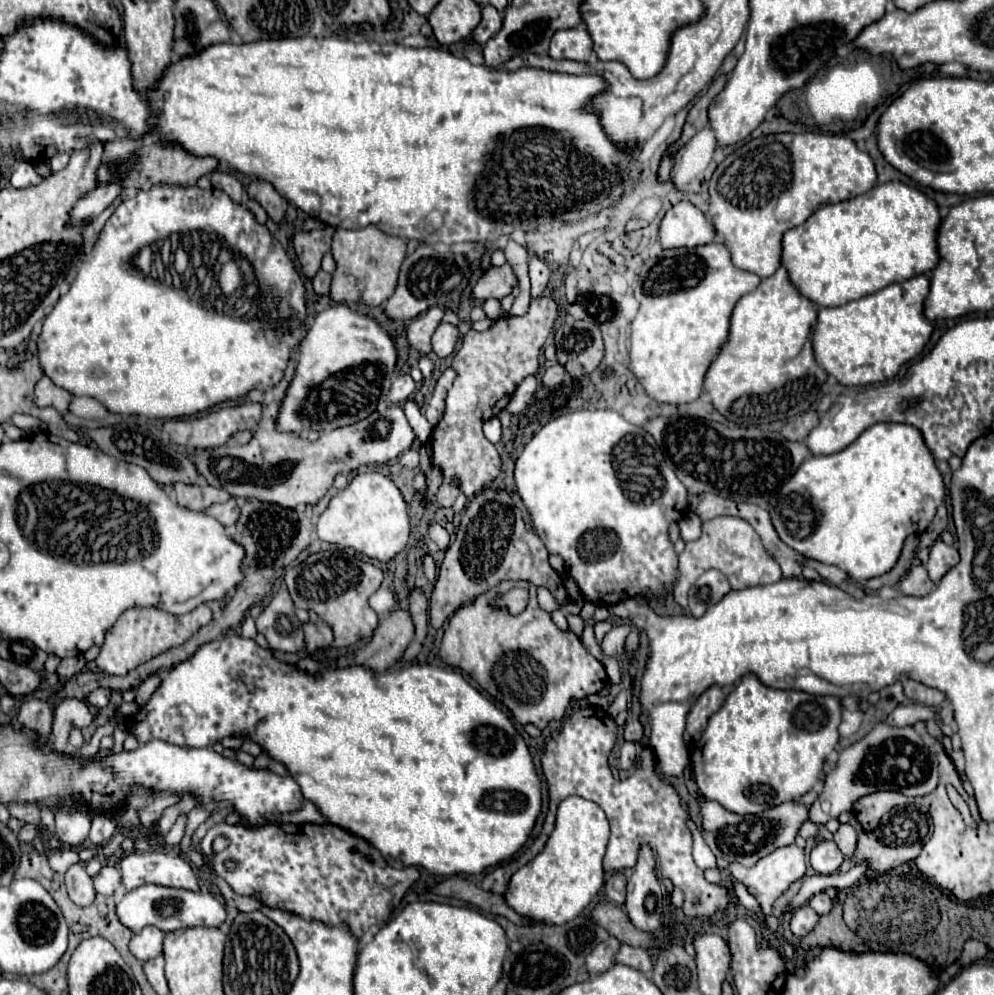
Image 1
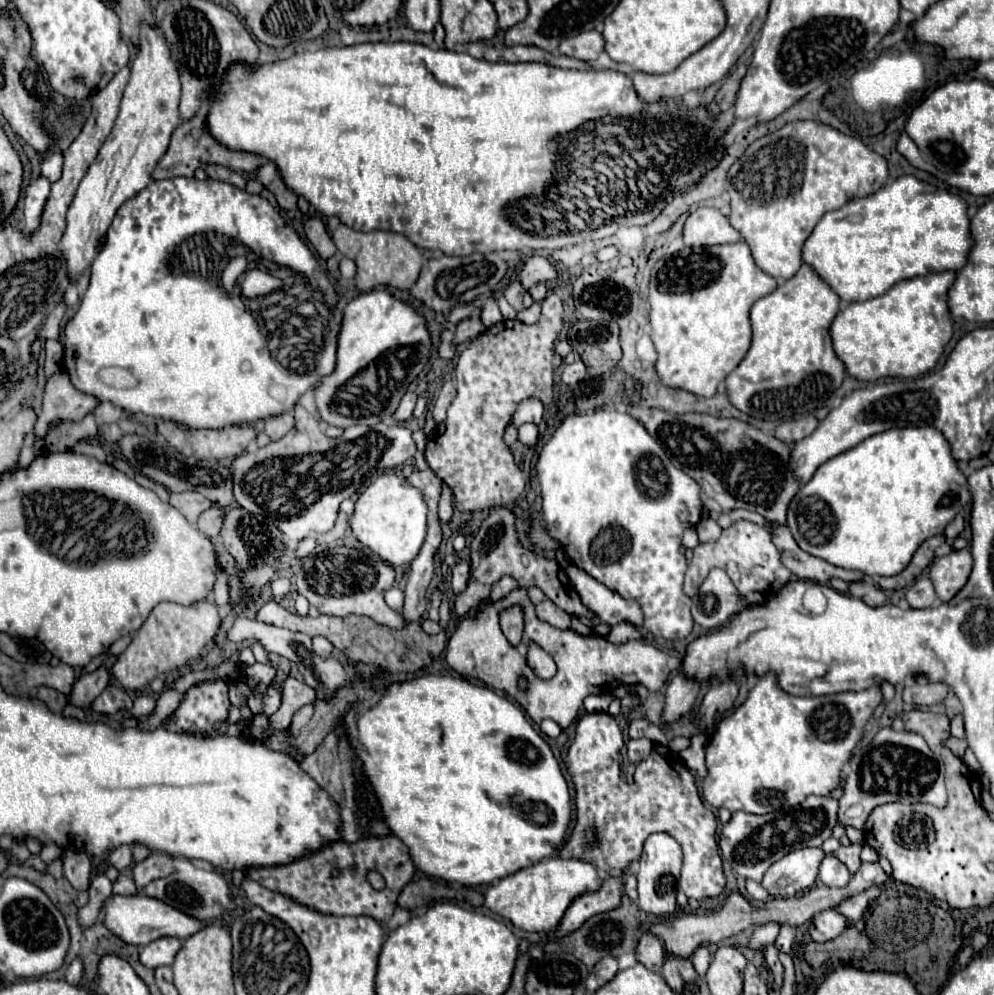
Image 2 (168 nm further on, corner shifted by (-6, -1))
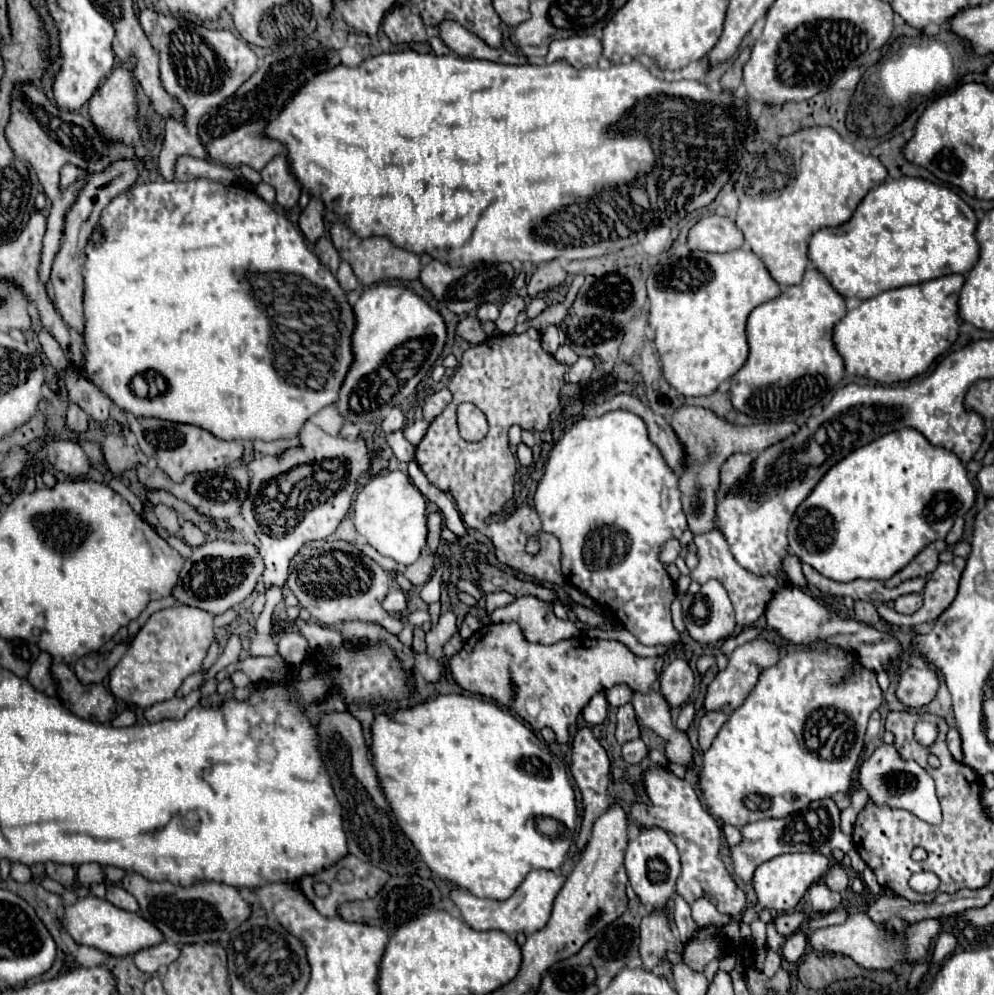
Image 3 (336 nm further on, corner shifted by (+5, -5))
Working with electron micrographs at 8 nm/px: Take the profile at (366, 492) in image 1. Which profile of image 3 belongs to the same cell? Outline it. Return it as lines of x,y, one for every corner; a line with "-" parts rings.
390,471
384,477
374,477
356,495
356,501
354,501
354,527
380,555
392,557
400,565
410,565
410,563
414,563
418,559
418,555
420,555
420,551
422,551
422,547
426,543
426,499
410,483
406,473

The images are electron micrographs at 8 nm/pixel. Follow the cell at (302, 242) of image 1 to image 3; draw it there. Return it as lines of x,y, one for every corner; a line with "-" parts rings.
312,197
308,207
302,211
300,219
298,219
298,225
300,225
300,231
306,235
306,239
310,243
316,243
322,235
324,235
324,221
322,221
322,211
324,211
324,205
320,199

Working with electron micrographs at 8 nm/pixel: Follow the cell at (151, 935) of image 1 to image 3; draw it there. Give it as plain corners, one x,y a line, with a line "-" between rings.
160,943
160,945
154,945
154,947
148,947
148,949
142,949
134,955
134,963
140,971
144,973
156,973
160,967
166,967
170,965
176,957
180,955
180,949
172,943

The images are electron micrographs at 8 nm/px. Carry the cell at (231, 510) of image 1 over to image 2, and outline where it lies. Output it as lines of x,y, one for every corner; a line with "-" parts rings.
211,507
211,509
203,511
199,515
199,521
197,521
199,531
205,533
209,539
217,539
219,537
221,525
223,525
223,509
219,509
219,507

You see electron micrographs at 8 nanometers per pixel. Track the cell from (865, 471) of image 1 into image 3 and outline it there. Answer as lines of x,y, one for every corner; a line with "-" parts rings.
906,427
854,449
832,465
820,483
816,483
808,499
796,509
788,527
788,545
800,561
812,565
828,579
840,583
852,579
886,581
906,567
928,543
944,539
952,529
954,519
966,515
974,501
976,493
960,459
944,447
934,447
920,431

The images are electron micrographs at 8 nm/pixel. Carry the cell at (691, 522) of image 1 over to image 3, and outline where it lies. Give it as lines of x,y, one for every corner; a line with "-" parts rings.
670,539
670,541
666,541
664,545
662,545
662,549
660,549
660,559
662,559
662,563
672,563
676,557
680,555
680,543
678,543
678,539

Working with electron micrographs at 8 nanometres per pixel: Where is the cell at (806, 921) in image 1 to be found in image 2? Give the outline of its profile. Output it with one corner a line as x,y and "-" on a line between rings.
827,909
823,913
819,913
811,923
809,923
809,935
823,943
823,941
831,941
835,937
839,937
845,929
847,929
849,921
847,917
843,917
839,911
835,909

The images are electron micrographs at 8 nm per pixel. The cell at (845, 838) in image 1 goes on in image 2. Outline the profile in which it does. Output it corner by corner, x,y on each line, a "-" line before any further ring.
849,845
849,847
841,847
837,851
837,859
849,869
849,873
855,873
861,865
859,861
859,853
861,853
861,847
859,845

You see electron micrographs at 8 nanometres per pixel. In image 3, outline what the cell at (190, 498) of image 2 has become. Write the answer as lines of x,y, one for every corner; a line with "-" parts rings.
156,505
154,507
154,511
156,511
156,517
158,517
158,521
162,523
162,527
168,531
168,533
178,533
180,531
180,519
178,519
178,515
176,515
176,511
172,511
172,507
168,507
168,505

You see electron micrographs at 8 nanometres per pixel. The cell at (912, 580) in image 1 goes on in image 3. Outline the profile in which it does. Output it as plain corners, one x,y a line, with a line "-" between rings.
920,593
900,595
900,597
894,601
894,609
896,609
898,613
904,613
904,615
912,615
912,613
916,613
920,607
922,607
922,595
920,595

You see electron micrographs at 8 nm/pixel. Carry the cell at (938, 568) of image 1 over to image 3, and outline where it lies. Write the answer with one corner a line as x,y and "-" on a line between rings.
954,557
952,563
938,563
936,571
926,577
926,587
922,591
924,605
914,615
890,615
890,607
878,603
878,613
892,625
918,625
932,623
956,597
958,581
964,571
966,561
962,557

